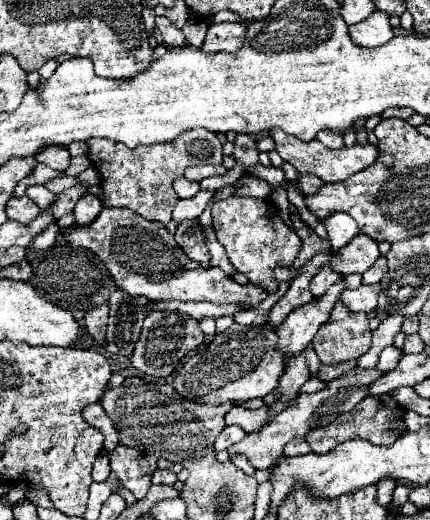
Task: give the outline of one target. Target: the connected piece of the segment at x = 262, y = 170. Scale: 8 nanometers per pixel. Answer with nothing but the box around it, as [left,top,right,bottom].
[249,163,285,191]

